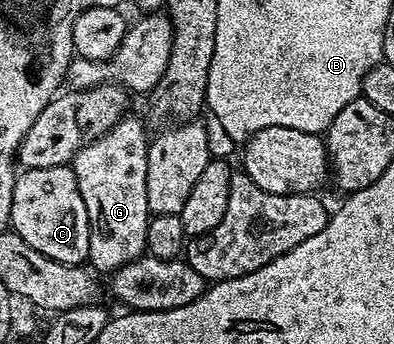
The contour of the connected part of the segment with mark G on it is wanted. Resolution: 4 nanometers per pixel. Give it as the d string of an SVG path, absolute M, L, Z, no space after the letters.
M124 117L108 133L74 154L74 176L88 209L88 263L95 272L113 273L144 255L151 221L148 209L148 134L138 119Z

